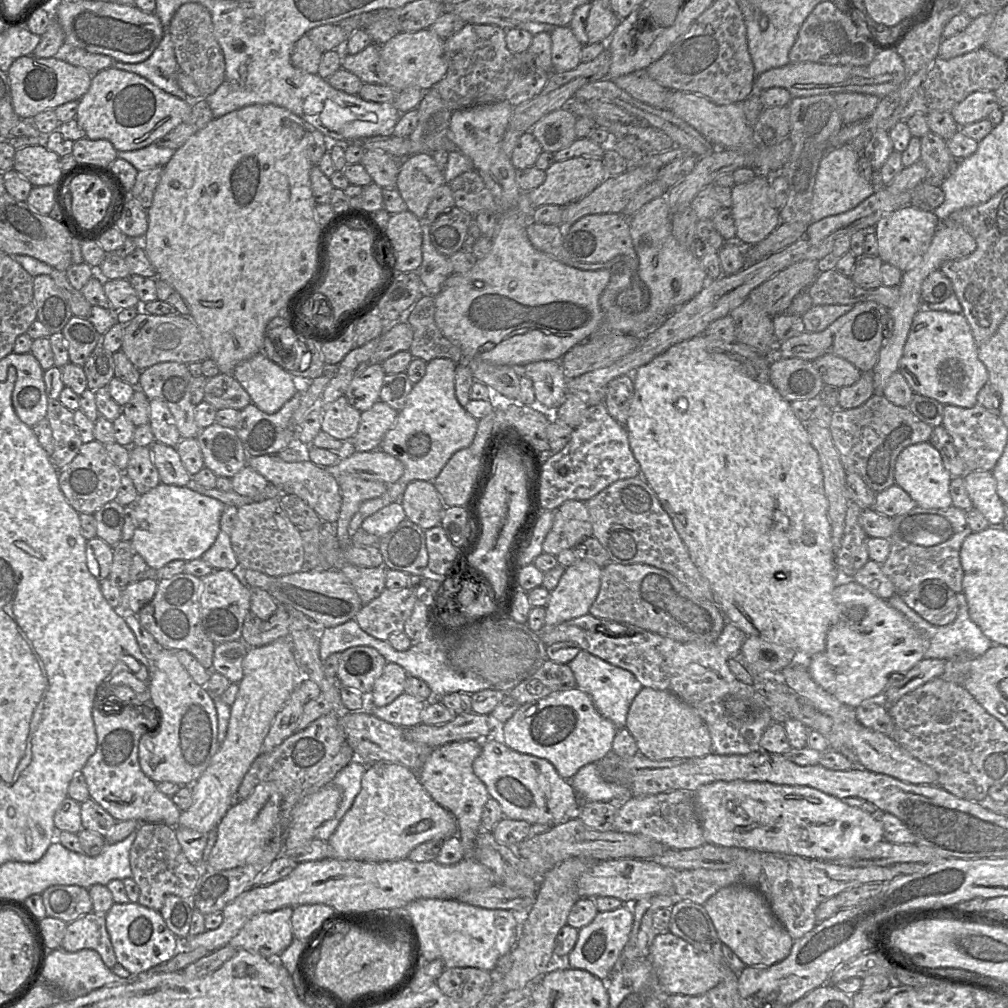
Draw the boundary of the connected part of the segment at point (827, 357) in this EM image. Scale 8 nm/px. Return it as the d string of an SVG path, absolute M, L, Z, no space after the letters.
M825 354L812 361L825 385L838 389L848 387L858 381L861 375L853 364L833 354Z

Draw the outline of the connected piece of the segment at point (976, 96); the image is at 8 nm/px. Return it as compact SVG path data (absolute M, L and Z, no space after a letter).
M977 91L958 103L950 113L958 126L963 127L988 118L999 107L994 92Z

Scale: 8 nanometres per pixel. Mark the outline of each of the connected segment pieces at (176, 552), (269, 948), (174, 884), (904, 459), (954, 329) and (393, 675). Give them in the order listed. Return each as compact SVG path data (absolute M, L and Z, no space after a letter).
M159 483L135 501L132 548L154 570L173 560L187 562L199 559L215 542L221 530L220 518L225 507L223 502L188 486Z
M285 907L258 914L243 926L229 944L236 949L245 949L267 959L277 959L294 939L292 913L293 908Z
M143 823L137 831L137 838L130 849L132 878L140 889L138 904L160 911L168 895L181 898L193 896L199 878L204 874L186 858L177 840L175 827L163 823Z
M929 442L914 444L902 450L896 460L894 478L895 485L907 492L918 507L944 509L952 506L949 492L952 476L944 467L939 451Z
M926 308L912 320L898 372L915 394L962 408L974 407L978 392L988 382L988 371L978 357L978 345L965 317Z
M387 662L382 675L375 681L368 703L375 707L384 707L404 693L408 673L398 664Z

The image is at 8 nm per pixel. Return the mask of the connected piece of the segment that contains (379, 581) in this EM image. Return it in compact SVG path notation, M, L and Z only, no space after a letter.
M347 563L339 571L348 578L363 606L377 598L386 588L384 565L367 568Z

